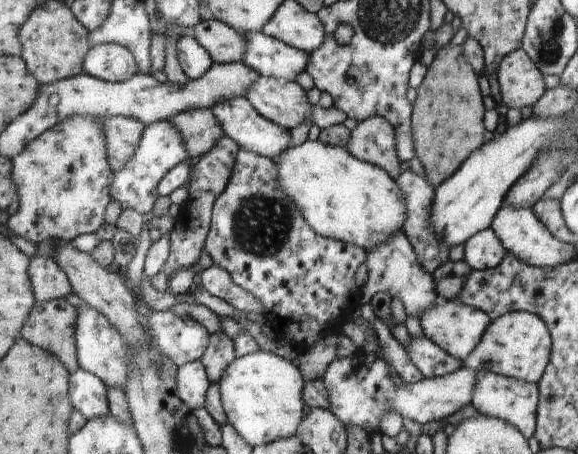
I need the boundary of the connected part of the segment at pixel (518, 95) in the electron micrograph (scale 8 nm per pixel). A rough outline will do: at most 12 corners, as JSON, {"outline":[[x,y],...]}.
{"outline":[[522,47],[496,74],[504,108],[533,106],[547,91]]}

